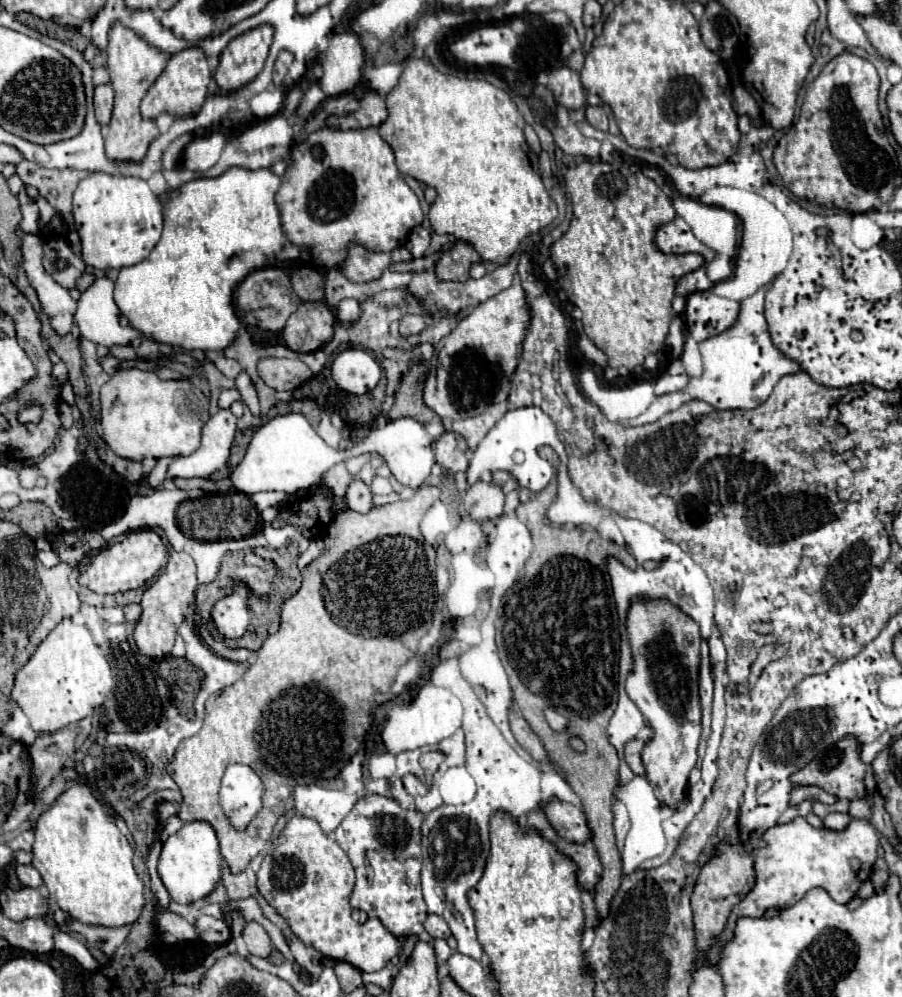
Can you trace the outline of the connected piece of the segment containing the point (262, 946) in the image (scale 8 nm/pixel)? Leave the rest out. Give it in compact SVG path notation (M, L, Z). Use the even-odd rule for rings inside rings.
M249 921L247 923L247 933L243 933L245 945L249 947L249 953L259 955L259 957L267 957L271 951L271 939L265 933L265 929L261 927L261 923L257 921Z

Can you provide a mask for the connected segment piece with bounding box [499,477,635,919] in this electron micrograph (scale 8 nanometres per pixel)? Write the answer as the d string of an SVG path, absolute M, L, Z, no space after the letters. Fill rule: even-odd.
M557 477L551 479L551 483L537 493L527 503L521 503L517 507L517 517L523 521L533 535L535 549L531 557L527 559L523 573L519 577L519 591L517 595L507 595L505 599L505 613L501 617L501 639L505 645L507 655L501 655L503 667L509 675L509 683L513 689L513 701L515 707L521 711L525 721L531 725L531 729L539 735L545 749L551 753L551 759L557 763L557 769L565 771L569 775L571 789L581 797L581 803L585 807L585 815L589 821L589 827L593 831L593 843L601 855L603 863L603 875L601 881L595 887L593 899L599 913L599 919L607 917L609 901L617 893L621 885L621 855L615 847L615 833L613 833L613 813L611 805L615 799L615 787L619 783L619 757L615 747L607 741L607 721L611 719L611 713L615 711L617 701L617 675L619 675L619 619L615 601L611 597L611 581L607 577L607 565L605 557L611 553L613 557L619 557L627 567L635 567L635 559L627 551L627 547L621 547L613 541L603 539L599 533L593 531L581 531L575 529L561 529L551 527L547 521L547 509L557 497ZM553 707L557 713L569 719L569 725L563 733L553 731L543 715L543 709ZM577 735L585 741L587 749L585 753L577 753L569 745L569 737Z

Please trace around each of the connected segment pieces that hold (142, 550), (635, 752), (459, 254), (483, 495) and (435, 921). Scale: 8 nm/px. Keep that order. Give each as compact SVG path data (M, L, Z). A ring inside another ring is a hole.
M133 531L125 535L125 539L105 547L95 557L91 557L85 569L81 571L79 581L83 581L83 585L101 595L115 595L121 591L139 589L143 587L143 583L159 574L161 567L165 565L165 557L167 549L155 531Z
M631 739L627 745L625 745L625 761L627 765L631 767L631 771L635 775L645 775L645 769L643 769L643 763L641 763L641 749L643 749L643 741L639 739Z
M457 241L455 249L441 255L439 263L435 265L435 273L439 279L449 281L467 281L469 279L469 265L481 261L475 249L463 241Z
M493 481L473 483L463 497L463 505L475 521L499 517L503 513L503 503L505 503L505 493Z
M429 915L425 921L425 931L433 937L433 939L449 939L451 931L447 929L447 923L441 917Z

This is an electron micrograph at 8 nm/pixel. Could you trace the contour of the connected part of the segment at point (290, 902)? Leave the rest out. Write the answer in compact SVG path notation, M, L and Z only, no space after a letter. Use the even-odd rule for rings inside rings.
M293 815L281 839L275 841L267 861L257 871L259 893L289 921L291 931L325 957L351 963L359 971L379 971L389 959L401 953L403 945L383 929L379 919L357 923L351 915L349 895L355 885L355 871L345 851L333 837L325 835L315 819Z

